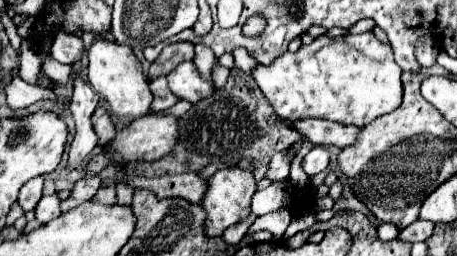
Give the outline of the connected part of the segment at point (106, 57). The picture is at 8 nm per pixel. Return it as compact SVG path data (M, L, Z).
M98 38L88 48L88 62L90 62L88 64L88 80L94 88L94 92L98 92L108 102L114 118L134 120L134 118L148 114L152 94L148 88L148 80L142 72L142 64L130 46L116 44L106 38Z

